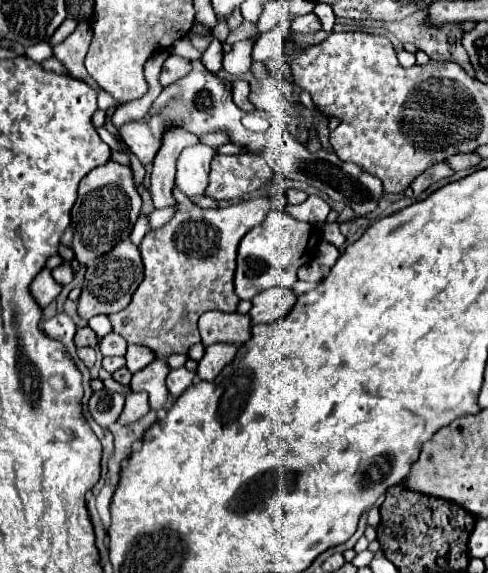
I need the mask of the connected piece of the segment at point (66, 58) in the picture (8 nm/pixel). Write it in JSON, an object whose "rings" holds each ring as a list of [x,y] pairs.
{"rings":[[[80,22],[78,28],[64,42],[60,42],[60,44],[54,46],[54,56],[70,70],[72,78],[84,80],[94,90],[98,90],[96,82],[88,76],[88,72],[84,68],[84,58],[86,58],[86,52],[90,48],[90,42],[92,42],[90,24],[88,22]]]}

